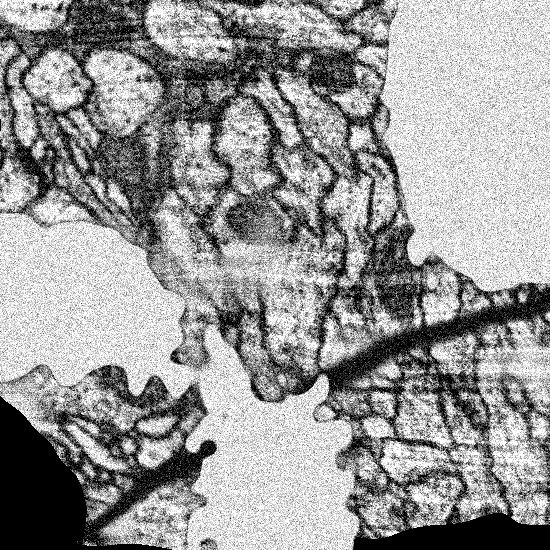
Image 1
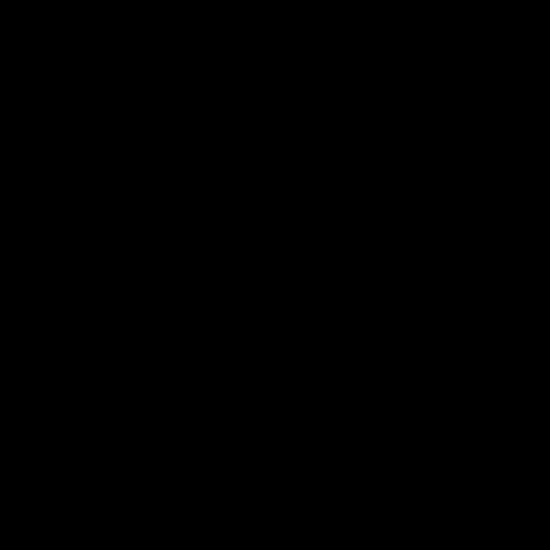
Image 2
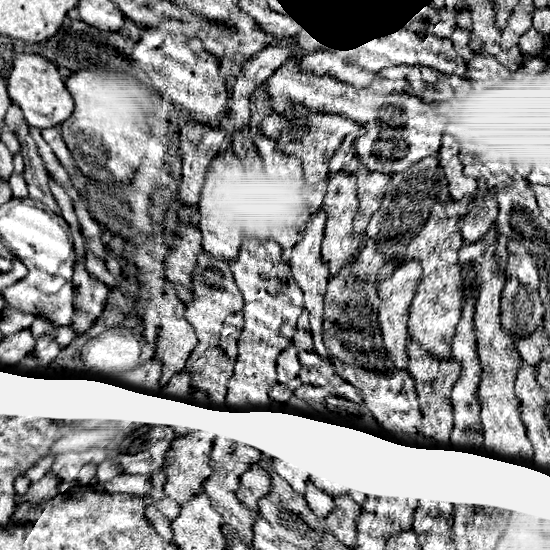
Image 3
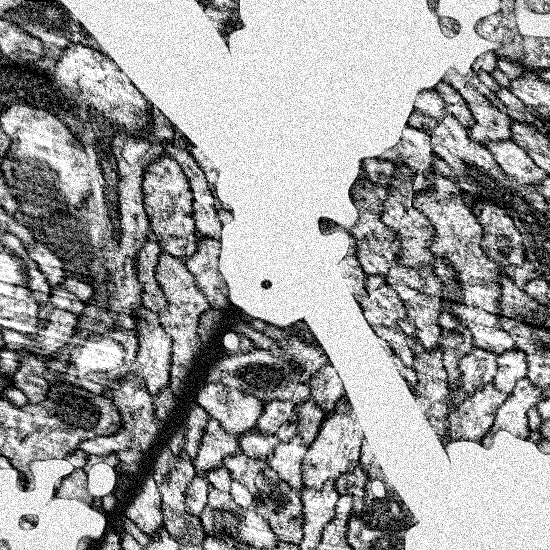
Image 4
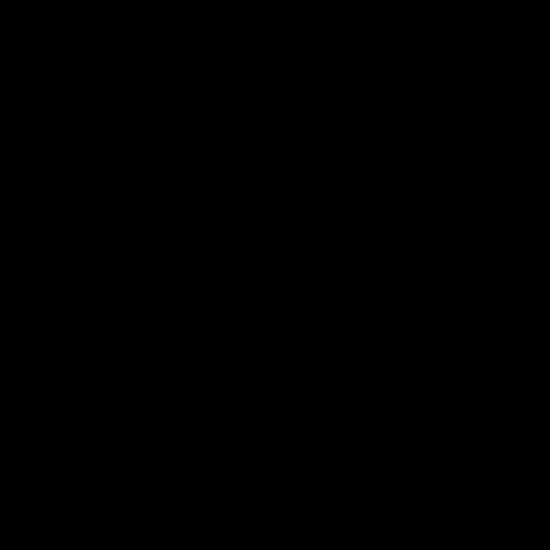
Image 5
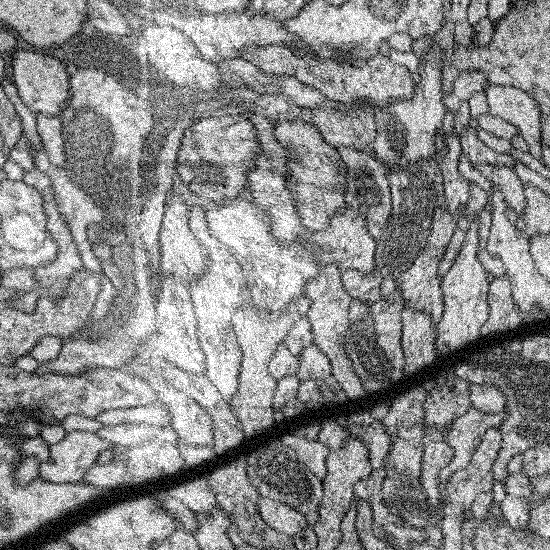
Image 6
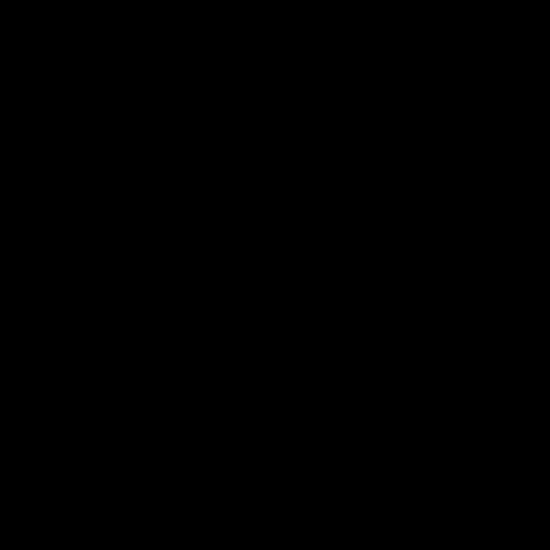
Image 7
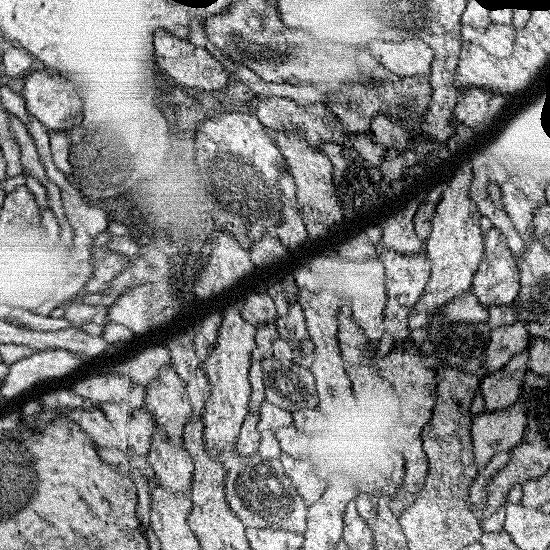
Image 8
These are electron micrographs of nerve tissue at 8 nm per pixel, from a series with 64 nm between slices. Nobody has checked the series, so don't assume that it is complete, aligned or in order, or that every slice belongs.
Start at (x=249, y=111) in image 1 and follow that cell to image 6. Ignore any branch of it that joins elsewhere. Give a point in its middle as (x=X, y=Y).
(x=213, y=145)

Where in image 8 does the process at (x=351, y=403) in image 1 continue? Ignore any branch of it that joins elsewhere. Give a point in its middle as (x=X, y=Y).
(x=293, y=442)

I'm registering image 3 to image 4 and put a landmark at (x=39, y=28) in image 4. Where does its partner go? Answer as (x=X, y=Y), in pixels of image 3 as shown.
(x=129, y=8)

